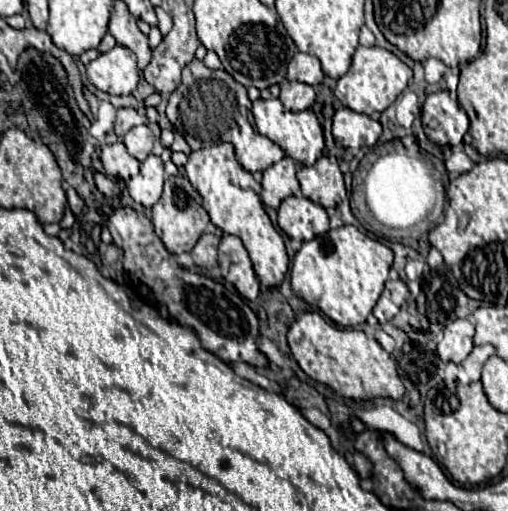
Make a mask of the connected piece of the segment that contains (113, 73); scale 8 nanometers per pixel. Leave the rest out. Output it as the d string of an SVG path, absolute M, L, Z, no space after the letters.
M115 46L89 62L87 78L107 94L131 94L139 82L137 58L125 46Z

